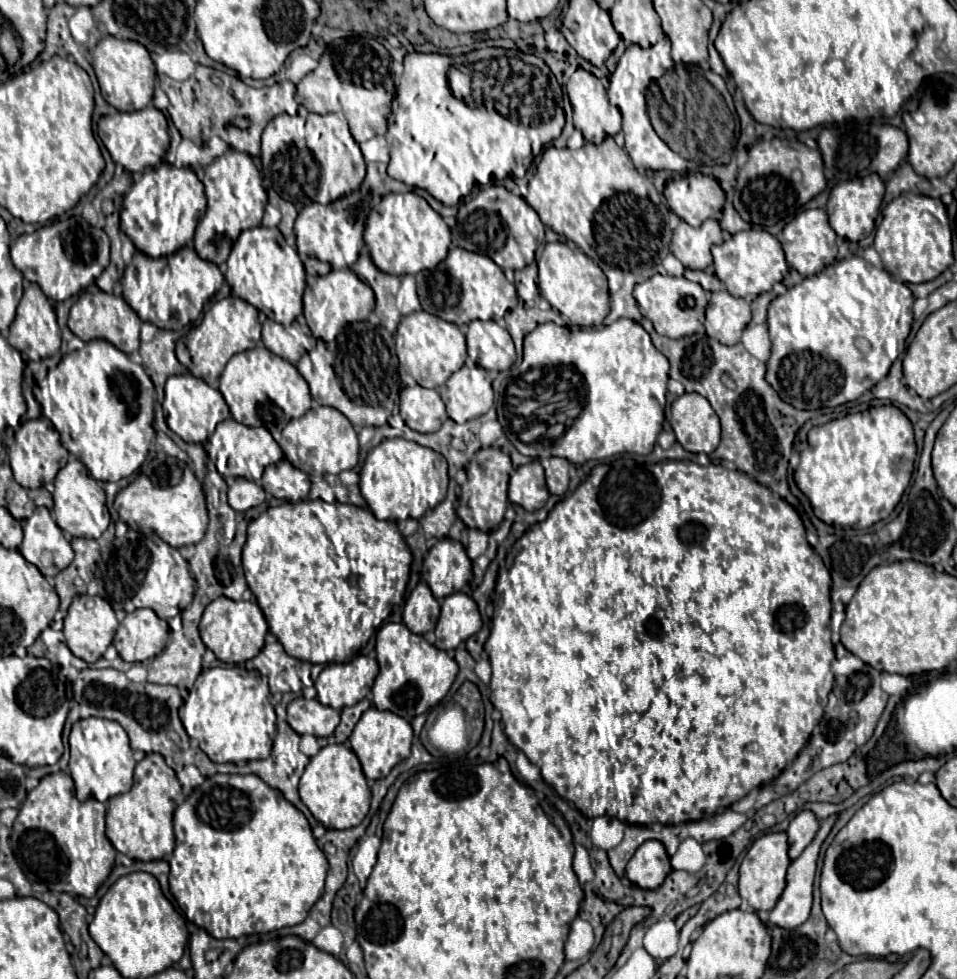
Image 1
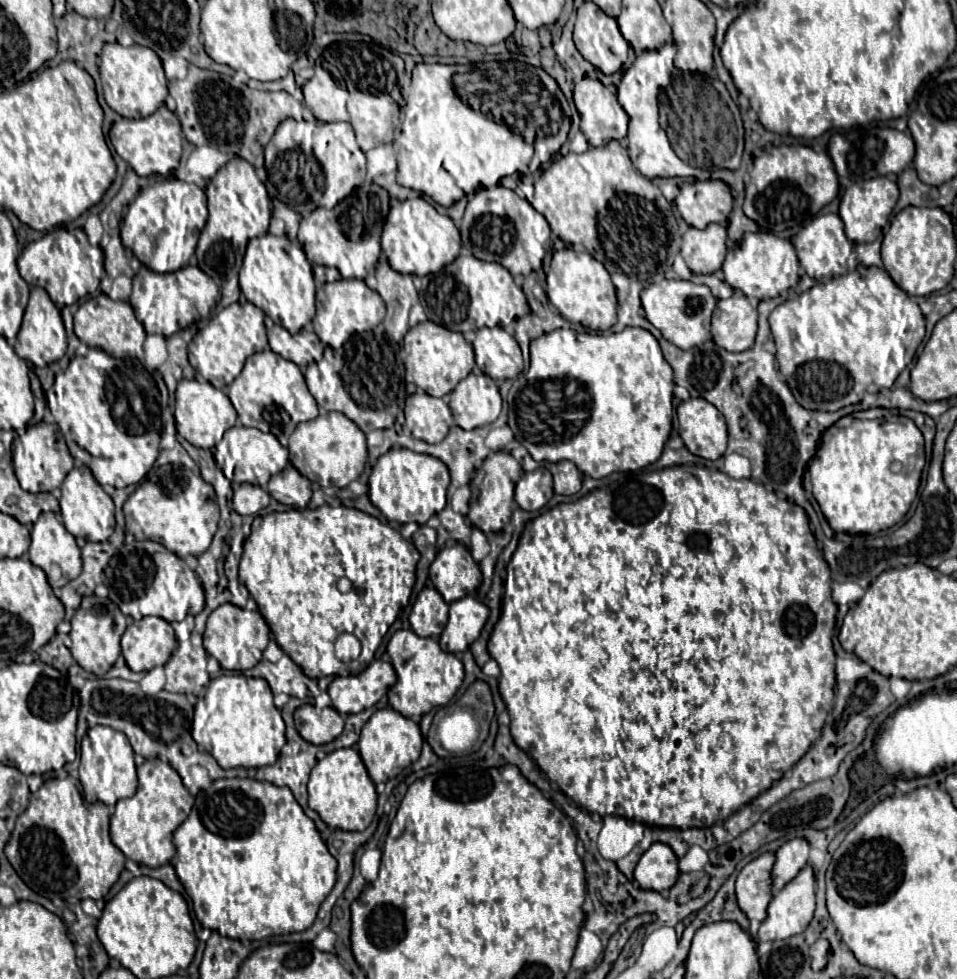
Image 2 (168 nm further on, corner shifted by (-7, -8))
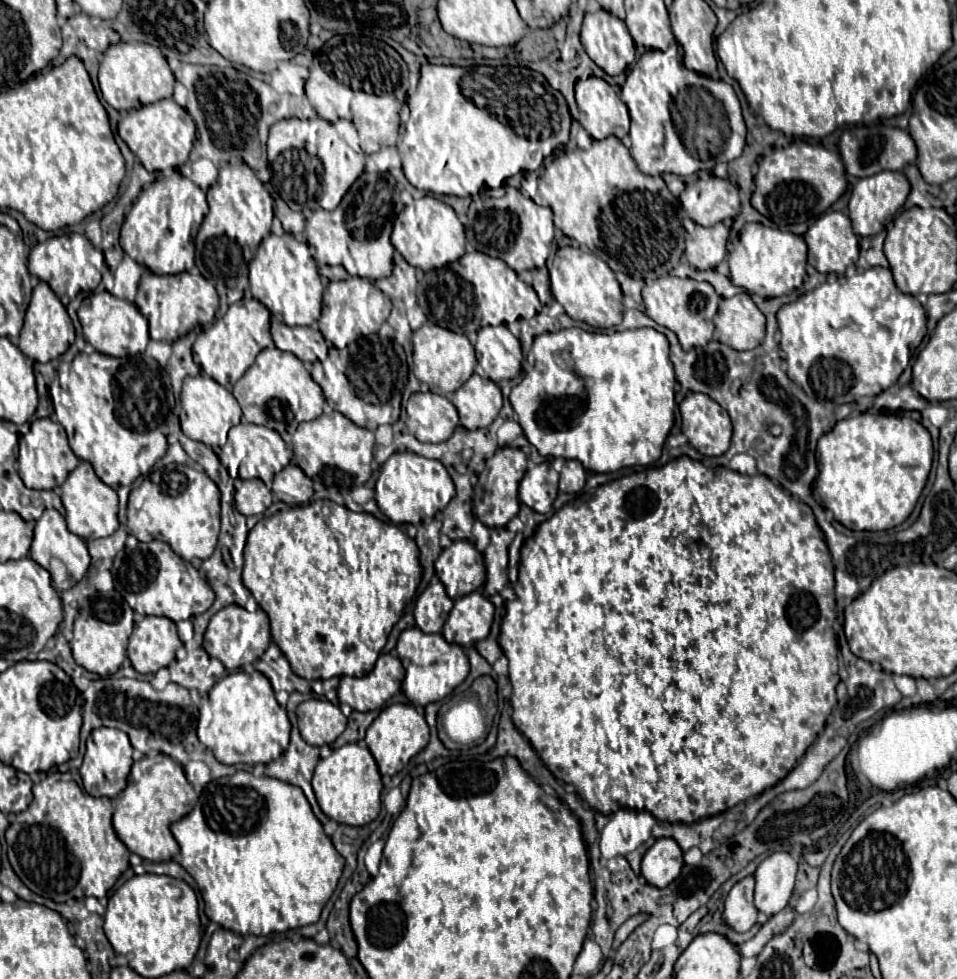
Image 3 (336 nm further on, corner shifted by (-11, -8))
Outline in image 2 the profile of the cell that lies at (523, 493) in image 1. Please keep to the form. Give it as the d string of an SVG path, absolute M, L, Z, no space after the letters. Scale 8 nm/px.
M540 467L537 471L523 473L523 477L515 485L515 501L525 511L541 509L554 495L552 474L541 473L541 470L548 469Z

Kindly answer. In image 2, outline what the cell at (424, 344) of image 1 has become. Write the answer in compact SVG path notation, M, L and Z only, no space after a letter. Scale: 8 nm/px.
M423 321L409 329L405 335L405 369L411 375L413 383L433 397L443 397L455 389L455 385L465 379L475 367L475 353L471 343L465 341L461 333L449 331L433 321Z

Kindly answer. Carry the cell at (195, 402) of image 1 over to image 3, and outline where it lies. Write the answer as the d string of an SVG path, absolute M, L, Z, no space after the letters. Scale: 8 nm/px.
M209 375L185 377L181 391L181 429L193 441L201 441L209 447L217 447L227 439L227 431L241 421L241 407L235 397L221 387Z

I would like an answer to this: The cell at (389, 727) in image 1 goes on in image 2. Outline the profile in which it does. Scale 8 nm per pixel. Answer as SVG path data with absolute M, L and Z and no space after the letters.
M379 709L373 713L373 717L365 723L365 729L361 731L361 739L357 743L359 755L369 771L369 777L379 783L385 777L397 777L405 767L415 763L421 755L421 731L419 725L413 723L411 719L403 717L395 709Z

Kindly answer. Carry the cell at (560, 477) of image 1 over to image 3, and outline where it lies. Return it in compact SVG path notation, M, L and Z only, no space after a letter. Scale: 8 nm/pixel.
M565 461L561 469L561 481L559 481L559 491L563 493L579 493L585 487L587 471L579 461Z

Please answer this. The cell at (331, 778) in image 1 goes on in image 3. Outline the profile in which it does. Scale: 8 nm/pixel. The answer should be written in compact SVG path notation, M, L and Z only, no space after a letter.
M347 743L335 749L327 759L321 759L313 773L313 789L323 813L337 823L367 825L381 811L381 775L371 751L363 743Z

